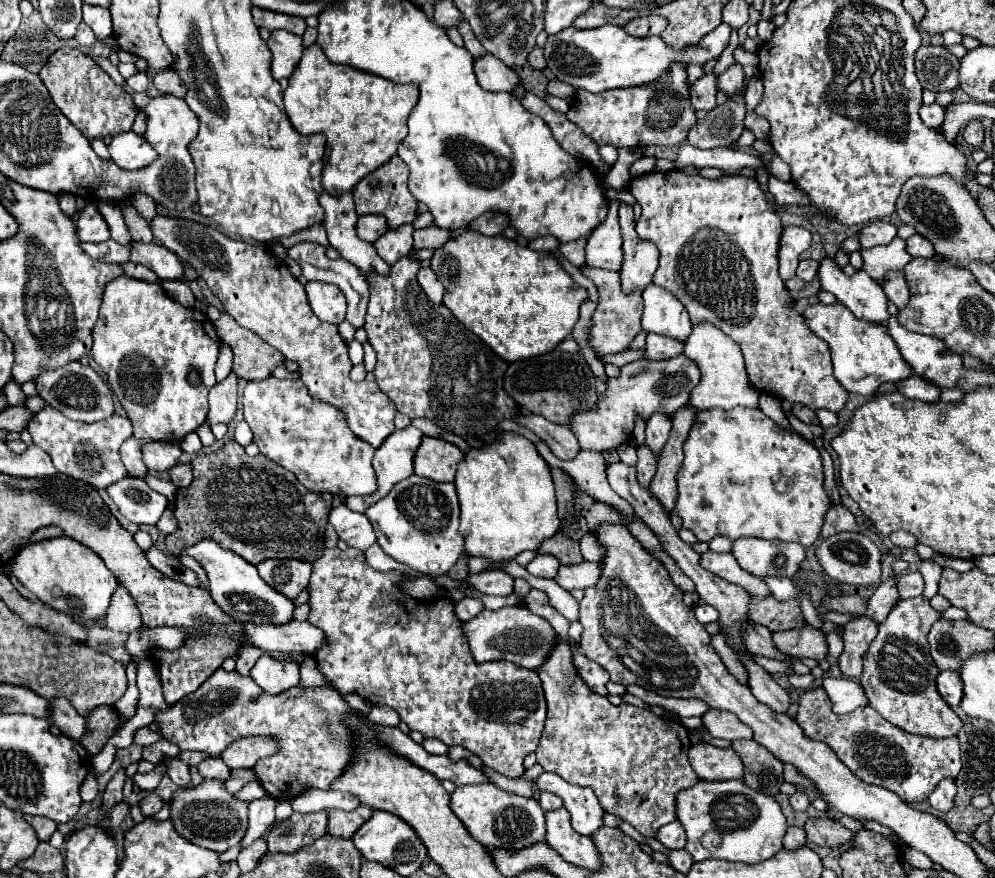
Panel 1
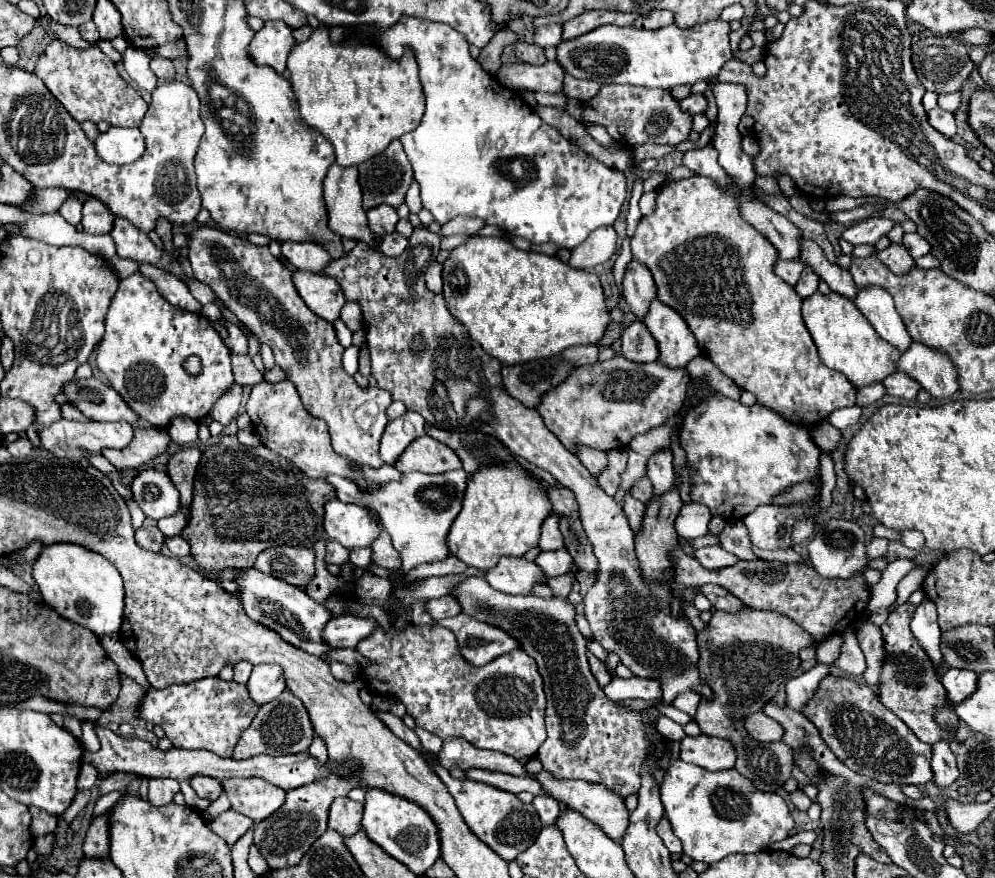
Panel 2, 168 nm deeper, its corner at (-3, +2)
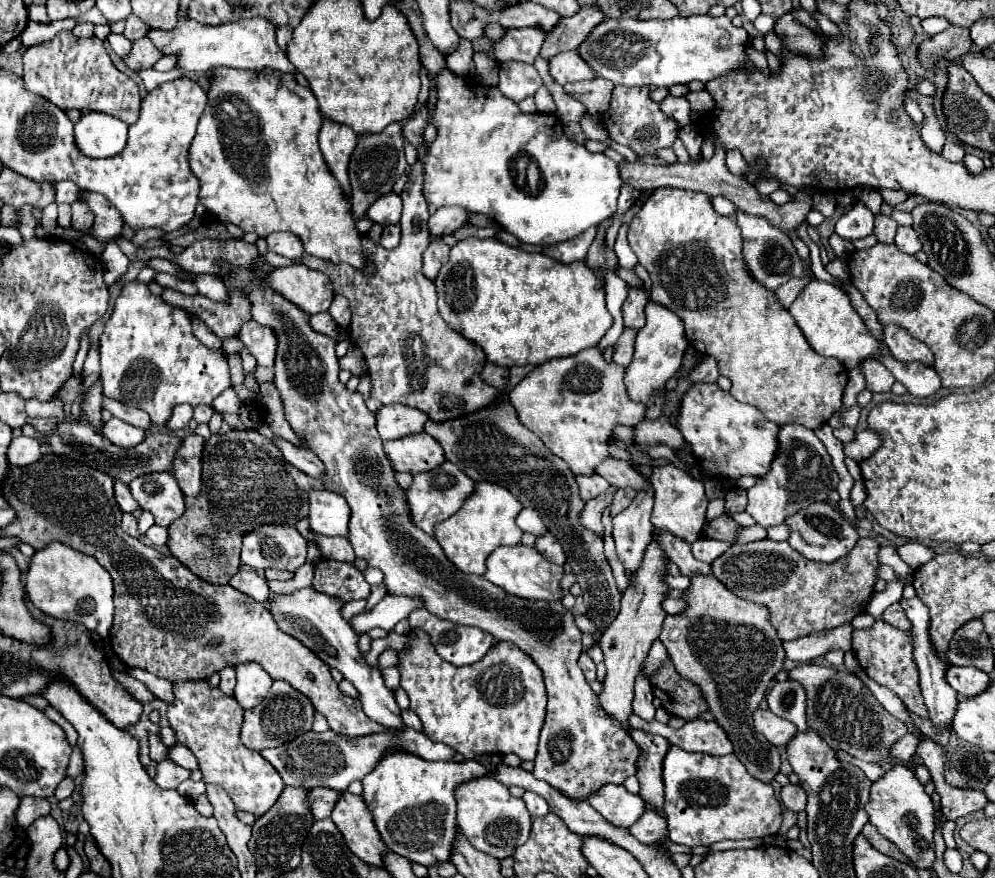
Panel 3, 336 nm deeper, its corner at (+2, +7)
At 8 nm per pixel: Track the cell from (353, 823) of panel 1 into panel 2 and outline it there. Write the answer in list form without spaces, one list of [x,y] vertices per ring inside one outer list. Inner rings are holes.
[[[336,798],[330,806],[328,828],[336,830],[342,836],[352,836],[360,830],[362,804],[352,802],[350,798]]]

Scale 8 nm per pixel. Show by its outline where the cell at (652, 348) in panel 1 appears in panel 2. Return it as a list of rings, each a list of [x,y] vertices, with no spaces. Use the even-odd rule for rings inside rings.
[[[632,322],[622,334],[622,354],[632,362],[654,362],[660,356],[660,348],[642,322]]]

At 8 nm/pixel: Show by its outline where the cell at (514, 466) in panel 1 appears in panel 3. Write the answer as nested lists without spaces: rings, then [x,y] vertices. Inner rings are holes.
[[[477,483],[475,493],[467,497],[463,507],[449,519],[435,525],[435,539],[441,545],[447,559],[467,575],[483,575],[487,557],[501,545],[517,545],[523,531],[515,525],[515,517],[523,507],[507,489],[491,483]]]

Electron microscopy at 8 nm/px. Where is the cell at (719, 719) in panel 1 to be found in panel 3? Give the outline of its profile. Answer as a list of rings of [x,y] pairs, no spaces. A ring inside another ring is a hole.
[[[757,709],[753,713],[753,727],[775,747],[785,747],[797,733],[797,727],[791,721],[781,719],[765,709]]]

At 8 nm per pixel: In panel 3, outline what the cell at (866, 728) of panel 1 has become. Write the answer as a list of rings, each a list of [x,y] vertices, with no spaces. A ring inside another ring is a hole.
[[[799,665],[789,671],[789,679],[803,685],[807,693],[807,723],[831,749],[843,749],[861,761],[879,763],[887,759],[887,749],[907,733],[907,727],[889,715],[865,683],[849,671],[821,665]]]

